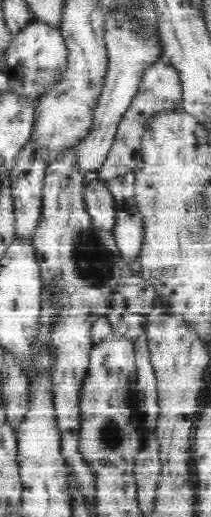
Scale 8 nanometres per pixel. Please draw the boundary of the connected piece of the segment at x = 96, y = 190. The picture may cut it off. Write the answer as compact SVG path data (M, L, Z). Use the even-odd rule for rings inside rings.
M99 180L89 183L84 189L84 199L87 212L92 216L92 223L98 228L112 231L117 222L117 201L106 182Z

